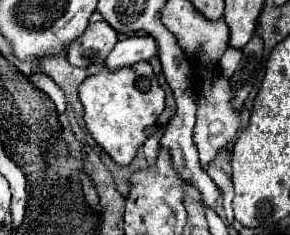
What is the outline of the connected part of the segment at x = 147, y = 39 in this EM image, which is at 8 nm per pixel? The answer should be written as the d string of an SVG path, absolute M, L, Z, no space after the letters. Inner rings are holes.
M131 36L115 44L105 60L105 68L117 70L123 66L133 66L141 60L149 60L151 56L157 56L155 40L151 40L151 36Z

